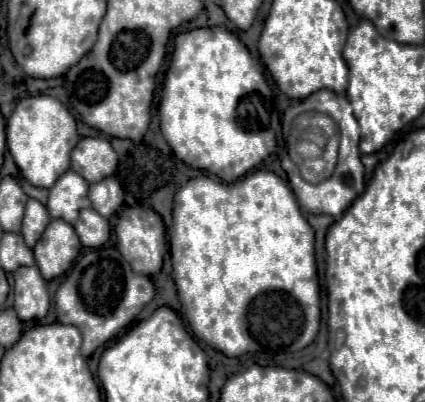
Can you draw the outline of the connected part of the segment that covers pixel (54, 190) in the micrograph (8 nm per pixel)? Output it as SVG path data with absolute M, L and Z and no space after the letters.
M72 170L64 172L50 188L46 208L52 218L62 218L72 224L78 218L78 212L88 206L88 182Z

